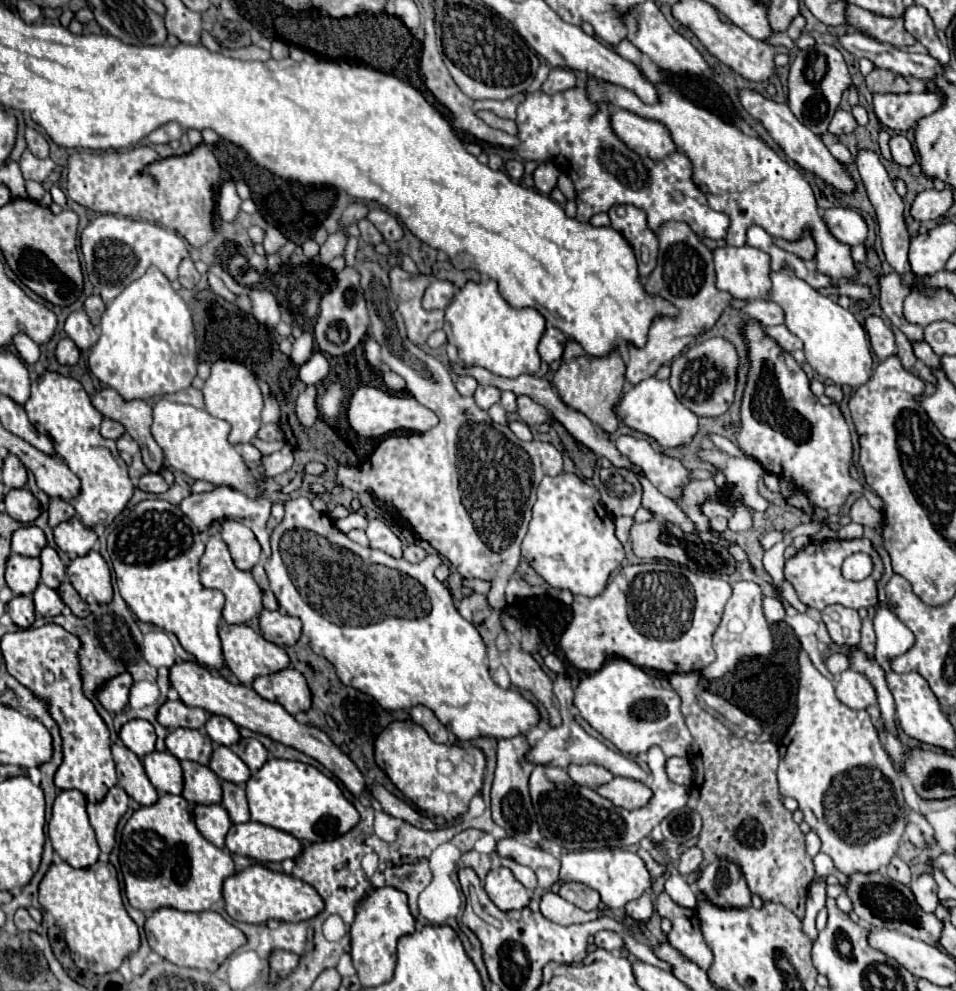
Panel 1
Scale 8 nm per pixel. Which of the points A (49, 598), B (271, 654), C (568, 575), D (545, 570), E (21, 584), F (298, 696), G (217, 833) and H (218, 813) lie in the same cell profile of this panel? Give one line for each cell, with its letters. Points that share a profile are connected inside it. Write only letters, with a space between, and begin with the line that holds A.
A
B
C D
E
F
G H

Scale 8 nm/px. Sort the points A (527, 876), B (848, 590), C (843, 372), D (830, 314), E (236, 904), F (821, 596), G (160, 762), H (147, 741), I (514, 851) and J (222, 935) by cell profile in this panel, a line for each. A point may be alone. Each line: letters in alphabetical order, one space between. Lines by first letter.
A
B F
C D
E
G
H
I
J

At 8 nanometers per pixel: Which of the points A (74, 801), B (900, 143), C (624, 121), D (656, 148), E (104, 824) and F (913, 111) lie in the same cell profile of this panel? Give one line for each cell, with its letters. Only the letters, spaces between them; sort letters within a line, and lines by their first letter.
A
B
C D
E
F

